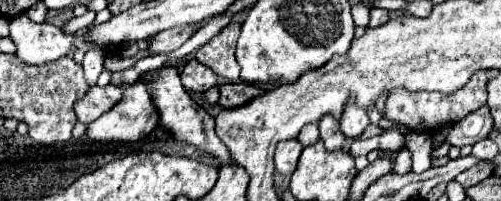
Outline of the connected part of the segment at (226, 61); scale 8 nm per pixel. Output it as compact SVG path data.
M239 22L227 24L215 38L205 42L195 54L199 62L211 66L221 78L229 82L239 80L239 64L235 60L235 44L239 38L239 30L241 30Z

